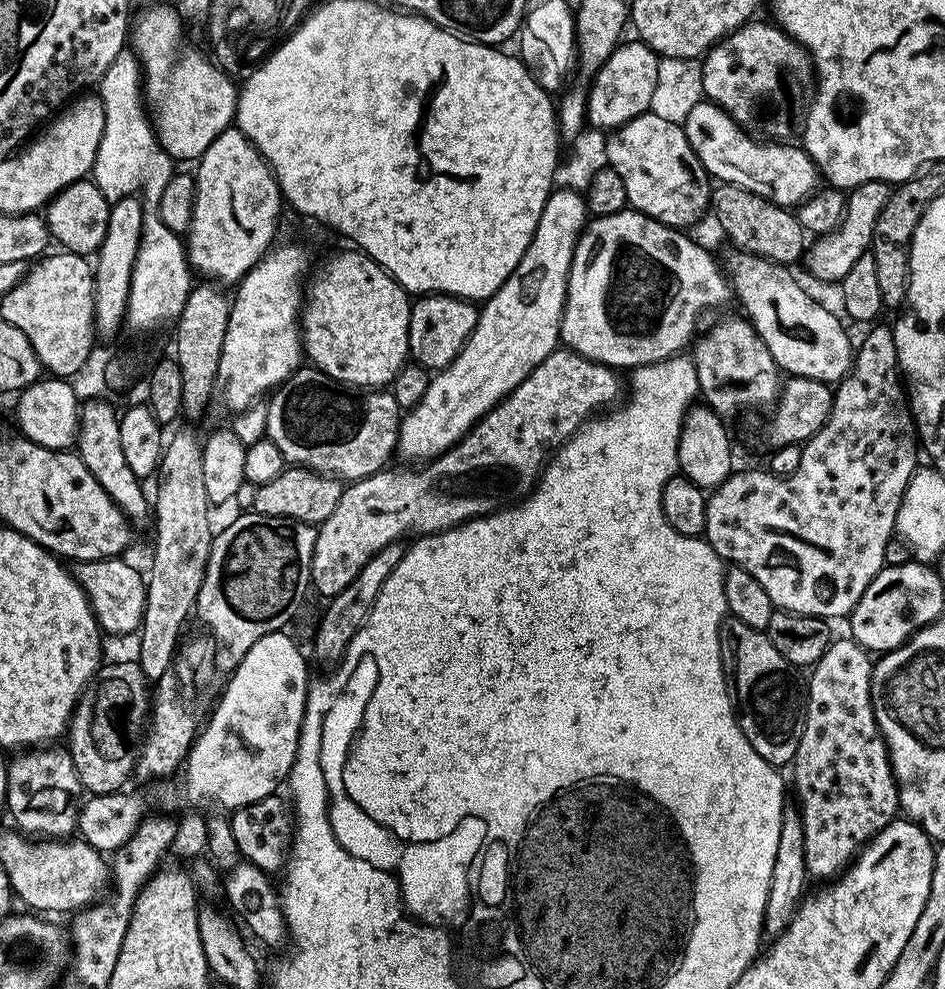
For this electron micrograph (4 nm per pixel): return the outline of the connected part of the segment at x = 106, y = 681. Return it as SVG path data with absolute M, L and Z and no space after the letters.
M135 659L124 660L121 664L112 664L107 668L108 665L103 669L99 679L80 697L80 703L72 713L70 727L66 733L66 750L72 755L81 789L94 796L119 793L123 789L120 787L128 779L133 779L142 741L146 735L146 717L150 712L150 684L139 663Z

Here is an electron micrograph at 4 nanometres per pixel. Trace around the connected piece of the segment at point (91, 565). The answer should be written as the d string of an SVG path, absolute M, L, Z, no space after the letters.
M124 558L111 560L81 560L71 565L70 571L80 583L80 589L88 595L88 604L96 615L96 622L105 633L112 636L128 636L139 633L144 623L144 607L148 597L145 577Z

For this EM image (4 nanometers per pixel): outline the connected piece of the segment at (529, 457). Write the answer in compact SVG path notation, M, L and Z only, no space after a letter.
M557 347L448 452L423 466L404 466L408 468L401 472L381 470L365 480L349 483L338 506L334 506L334 514L319 525L316 533L311 587L315 591L317 588L324 598L331 598L346 590L346 586L358 578L362 568L380 550L397 543L404 531L413 532L413 537L423 538L445 532L448 528L459 528L468 520L490 516L493 512L519 504L536 487L546 461L556 449L561 448L589 417L617 403L620 380L616 376L619 375L605 364L588 360L570 348Z

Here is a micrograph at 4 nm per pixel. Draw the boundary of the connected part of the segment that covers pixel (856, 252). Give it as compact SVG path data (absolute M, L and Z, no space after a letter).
M880 180L866 182L860 188L851 189L844 206L844 222L835 231L827 236L821 236L816 244L807 249L808 272L816 280L825 280L826 283L835 285L844 280L846 274L850 274L850 266L858 262L871 249L874 238L874 226L878 222L878 216L886 206L886 202L892 196L893 189Z

